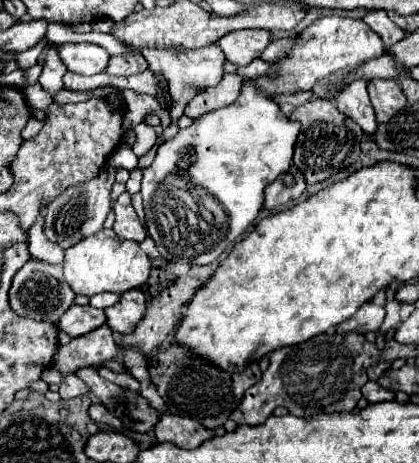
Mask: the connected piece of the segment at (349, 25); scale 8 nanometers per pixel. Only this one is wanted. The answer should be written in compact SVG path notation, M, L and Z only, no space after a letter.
M325 16L309 24L301 32L301 38L291 50L291 54L285 60L277 62L279 78L275 82L271 78L257 78L257 86L263 92L267 92L267 96L311 90L319 80L331 76L337 70L377 58L381 50L385 50L381 36L373 32L363 20L353 20L353 18L343 18L343 16Z

